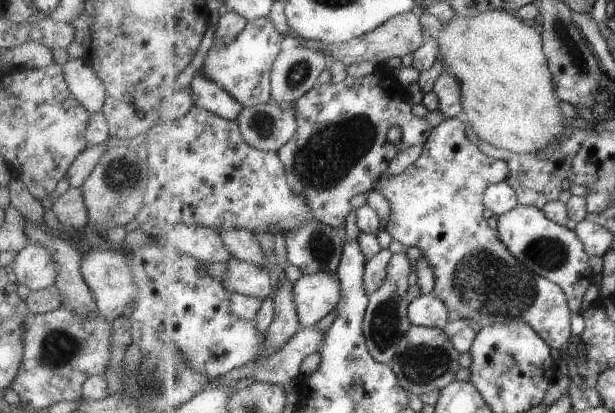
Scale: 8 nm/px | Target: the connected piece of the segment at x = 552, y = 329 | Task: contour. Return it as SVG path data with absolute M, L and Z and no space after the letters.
M459 116L446 119L438 127L434 128L433 136L429 138L427 144L425 144L423 156L421 156L407 172L403 172L401 176L393 176L391 172L385 172L385 176L381 178L381 182L377 182L377 190L383 192L393 204L393 214L391 214L389 228L387 230L395 239L401 241L408 247L418 246L422 249L435 275L436 285L432 293L437 296L437 298L444 300L445 304L449 305L449 310L451 312L459 312L462 318L473 320L478 327L482 328L493 326L497 320L501 319L519 319L523 320L523 322L529 322L529 324L531 324L537 332L540 332L541 336L549 342L549 346L561 351L563 346L567 346L569 342L572 342L571 336L573 336L573 324L571 324L571 322L573 322L573 316L571 315L573 312L571 311L571 306L569 306L569 295L559 284L555 284L552 280L536 272L529 271L529 268L521 262L520 258L517 258L516 254L513 254L513 251L510 250L504 239L501 238L500 231L491 228L487 218L485 218L485 194L488 193L491 186L508 181L511 176L512 171L510 170L509 162L505 159L498 159L485 154L485 151L467 136L467 124L465 124L465 121L461 120L461 116Z

